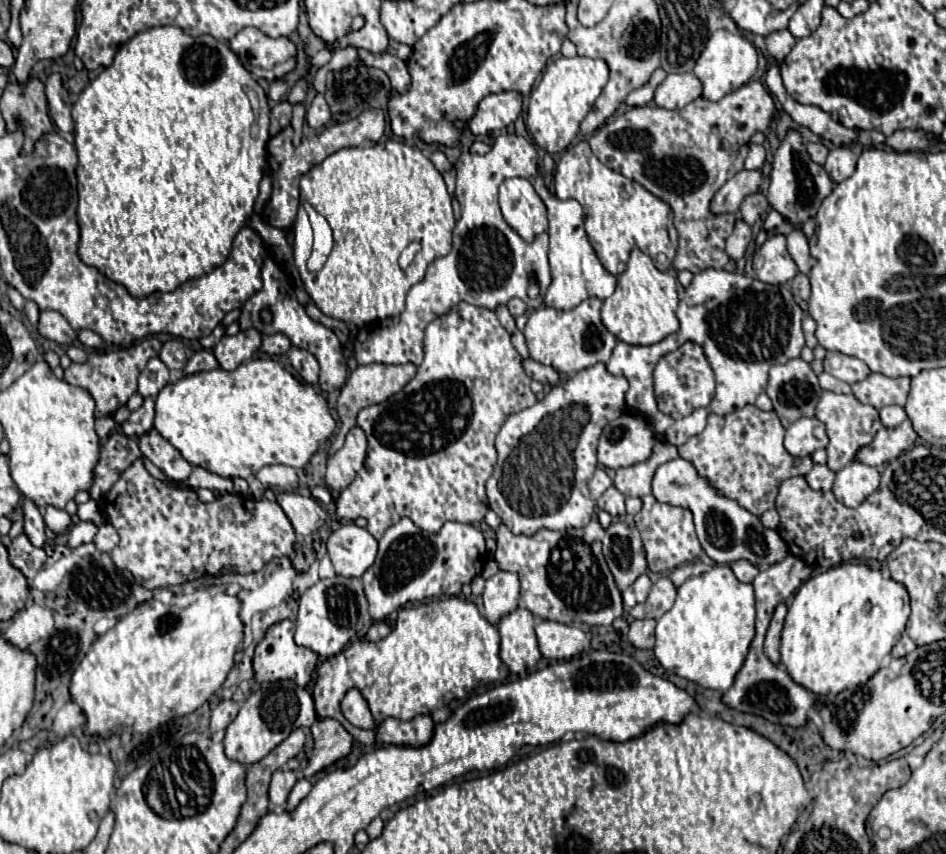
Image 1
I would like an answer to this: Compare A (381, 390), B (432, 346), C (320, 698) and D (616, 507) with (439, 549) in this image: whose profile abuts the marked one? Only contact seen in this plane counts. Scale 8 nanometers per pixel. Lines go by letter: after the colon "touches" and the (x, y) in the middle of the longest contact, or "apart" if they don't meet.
A: apart
B: touches (426, 530)
C: touches (429, 599)
D: apart

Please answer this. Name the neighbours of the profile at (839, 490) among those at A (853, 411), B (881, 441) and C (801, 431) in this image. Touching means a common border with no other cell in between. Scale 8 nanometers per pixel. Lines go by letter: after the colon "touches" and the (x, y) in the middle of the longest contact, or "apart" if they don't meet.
A: touches (844, 466)
B: touches (866, 463)
C: apart

